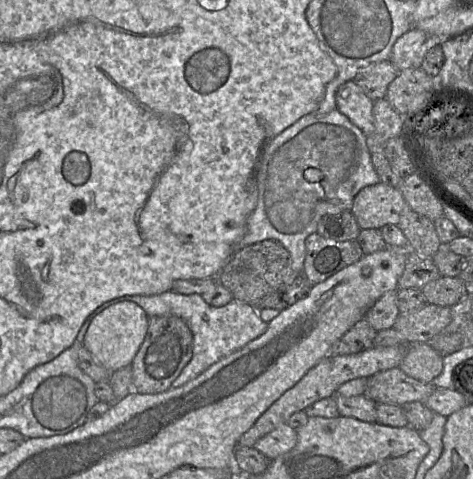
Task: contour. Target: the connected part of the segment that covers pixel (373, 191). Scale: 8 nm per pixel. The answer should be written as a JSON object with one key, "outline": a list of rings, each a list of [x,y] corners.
{"outline":[[[379,182],[362,188],[354,198],[351,212],[361,229],[381,229],[391,224],[398,225],[402,214],[408,209],[399,188]]]}

